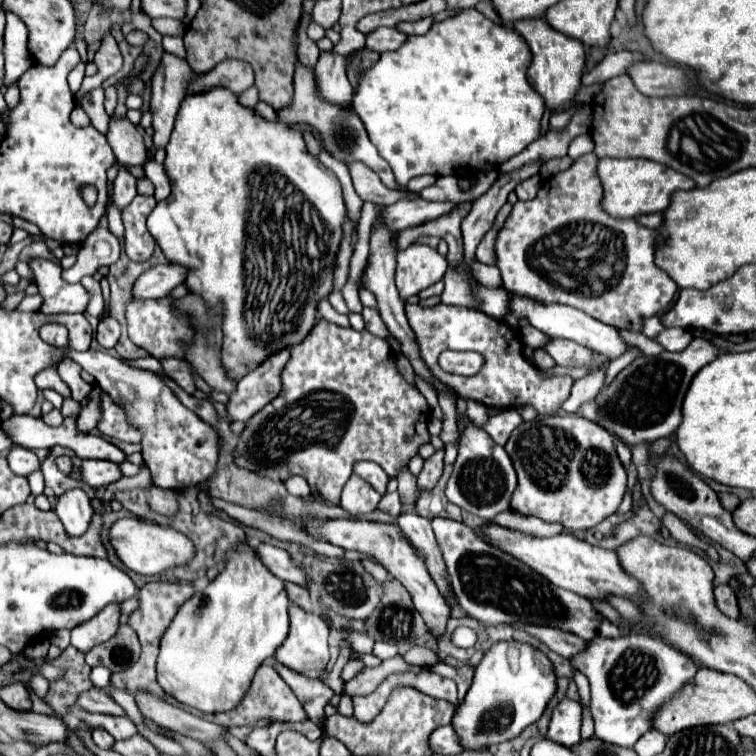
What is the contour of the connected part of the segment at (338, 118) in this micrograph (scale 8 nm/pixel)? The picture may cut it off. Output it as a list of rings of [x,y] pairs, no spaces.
[[[300,63],[296,65],[296,73],[294,73],[294,101],[288,109],[282,109],[278,113],[278,119],[282,123],[308,123],[312,127],[316,127],[322,135],[324,147],[340,161],[348,163],[348,161],[364,161],[370,169],[374,169],[378,173],[380,179],[384,179],[384,183],[392,189],[398,191],[408,191],[406,187],[400,187],[392,175],[392,169],[386,165],[386,161],[376,153],[376,147],[368,141],[368,133],[360,121],[360,117],[356,117],[356,113],[336,113],[336,109],[332,109],[332,105],[324,105],[324,101],[320,101],[316,97],[316,87],[314,87],[314,71],[302,67]]]

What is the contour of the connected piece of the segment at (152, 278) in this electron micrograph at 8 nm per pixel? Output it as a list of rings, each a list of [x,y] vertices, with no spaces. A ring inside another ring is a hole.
[[[166,263],[144,271],[132,285],[132,297],[136,299],[162,299],[176,285],[184,283],[186,269]]]

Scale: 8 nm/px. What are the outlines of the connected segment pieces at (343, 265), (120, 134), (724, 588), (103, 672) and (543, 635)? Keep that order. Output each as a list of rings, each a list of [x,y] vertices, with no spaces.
[[[346,221],[344,223],[344,241],[340,245],[340,251],[338,251],[338,257],[336,257],[336,269],[334,269],[334,281],[336,281],[338,289],[344,287],[346,279],[348,279],[348,271],[350,271],[350,257],[352,257],[350,235],[352,235],[352,223]]]
[[[112,119],[110,121],[108,143],[112,145],[112,151],[118,159],[118,163],[144,167],[148,151],[146,151],[142,135],[136,131],[136,127],[128,119]]]
[[[720,585],[714,589],[714,601],[716,601],[716,607],[726,615],[726,617],[732,617],[736,619],[738,617],[738,601],[736,601],[736,595],[734,591],[730,589],[730,585]]]
[[[96,667],[96,669],[92,669],[92,673],[90,673],[90,679],[92,679],[94,687],[100,687],[100,689],[104,689],[104,687],[108,687],[108,683],[110,683],[110,675],[112,675],[112,671],[110,671],[110,669]]]
[[[526,625],[524,631],[530,633],[530,635],[534,635],[534,637],[538,637],[552,651],[560,653],[566,659],[572,659],[574,655],[582,653],[586,649],[586,645],[588,645],[588,641],[584,641],[584,639],[572,637],[572,633],[560,633],[560,629],[544,629],[544,627]]]

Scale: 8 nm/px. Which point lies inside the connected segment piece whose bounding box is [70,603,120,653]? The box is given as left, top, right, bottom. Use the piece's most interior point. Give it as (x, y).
(105, 624)

